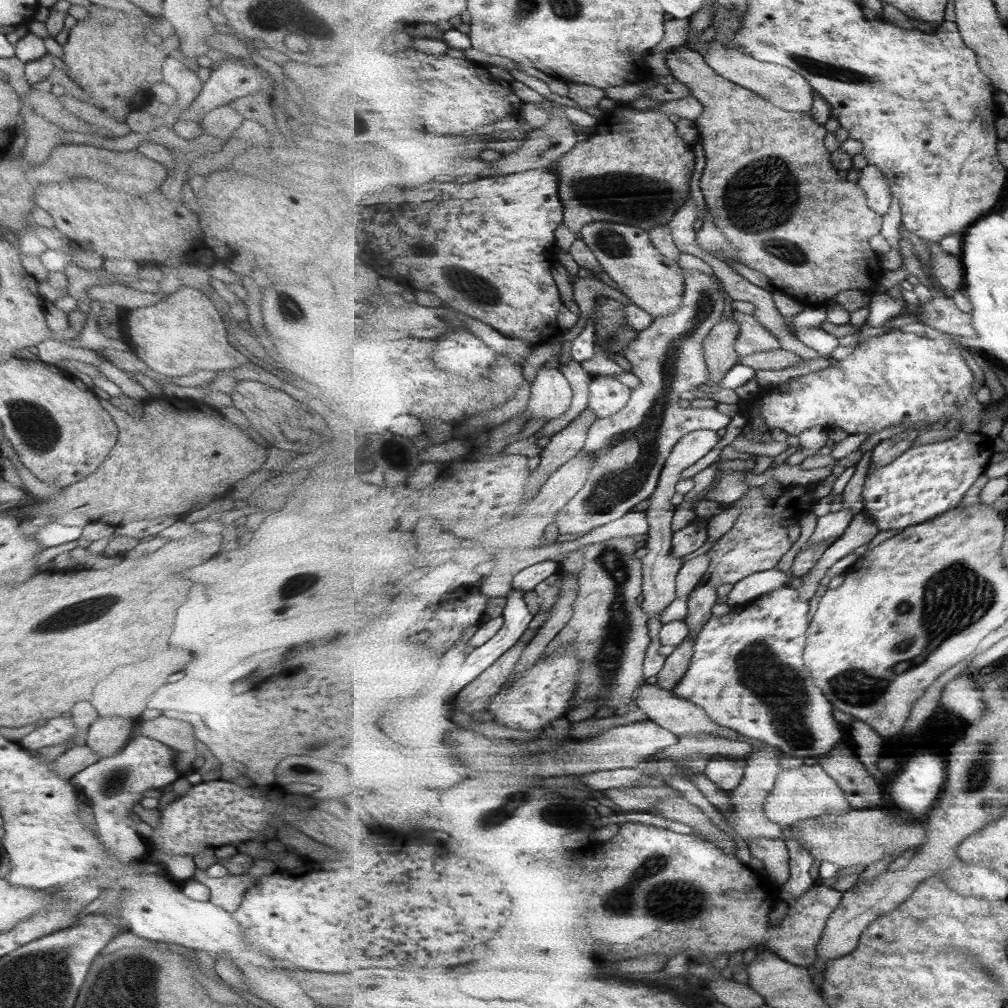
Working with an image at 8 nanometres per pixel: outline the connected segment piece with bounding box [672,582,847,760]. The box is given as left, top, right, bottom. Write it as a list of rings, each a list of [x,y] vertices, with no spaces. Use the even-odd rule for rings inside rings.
[[[790,582],[780,588],[775,588],[772,592],[757,598],[756,600],[751,600],[746,604],[734,607],[733,610],[722,617],[715,617],[708,623],[706,630],[701,632],[699,636],[699,642],[697,640],[695,655],[688,671],[688,674],[682,679],[682,682],[672,690],[676,696],[684,700],[688,700],[702,708],[707,710],[707,713],[714,719],[718,724],[721,724],[725,728],[733,728],[750,738],[755,738],[758,740],[766,741],[777,748],[781,748],[784,753],[791,754],[795,757],[800,758],[816,758],[817,760],[822,760],[827,757],[827,754],[834,750],[836,744],[844,738],[844,733],[847,727],[844,724],[836,720],[834,716],[834,710],[837,708],[834,706],[830,698],[826,697],[826,693],[817,684],[814,678],[812,669],[805,661],[805,650],[809,646],[809,630],[810,630],[810,612],[811,601],[801,600],[799,596],[800,589],[798,589],[797,583]]]

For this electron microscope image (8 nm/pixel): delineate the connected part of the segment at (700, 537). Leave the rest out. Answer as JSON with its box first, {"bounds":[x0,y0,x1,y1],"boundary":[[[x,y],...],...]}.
{"bounds":[672,516,712,559],"boundary":[[[698,516],[684,528],[674,532],[672,556],[684,559],[696,550],[700,550],[708,540],[708,524],[712,516]]]}

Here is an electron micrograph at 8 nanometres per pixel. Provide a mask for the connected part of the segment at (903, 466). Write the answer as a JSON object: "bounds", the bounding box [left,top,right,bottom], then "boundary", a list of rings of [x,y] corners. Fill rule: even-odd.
{"bounds":[863,430,996,531],"boundary":[[[962,430],[955,438],[948,441],[914,446],[908,449],[896,462],[877,468],[870,465],[863,493],[864,506],[872,513],[882,530],[897,529],[904,531],[917,524],[928,523],[960,507],[968,490],[978,482],[980,474],[989,466],[990,458],[996,452],[994,439],[982,432],[966,432]]]}

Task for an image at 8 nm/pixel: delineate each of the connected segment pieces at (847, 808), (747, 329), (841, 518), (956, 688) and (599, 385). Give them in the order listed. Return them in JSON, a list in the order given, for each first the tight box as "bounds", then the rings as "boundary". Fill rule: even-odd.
[{"bounds":[766,765,853,827],"boundary":[[[802,765],[778,774],[776,788],[766,803],[768,818],[788,827],[802,819],[814,818],[825,814],[848,814],[853,808],[846,791],[840,783],[824,768],[815,765]]]},{"bounds":[734,311,783,357],"boundary":[[[738,311],[734,313],[734,316],[740,321],[742,327],[742,334],[737,342],[741,357],[783,348],[780,338],[766,328],[754,314]]]},{"bounds":[794,508,855,561],"boundary":[[[842,508],[839,512],[831,512],[826,516],[818,516],[815,531],[810,540],[799,549],[794,561],[810,547],[818,546],[818,544],[826,544],[826,542],[838,542],[841,536],[848,530],[852,524],[855,515],[852,514],[850,508]]]},{"bounds":[942,674,986,723],"boundary":[[[964,674],[964,678],[955,678],[945,686],[942,704],[973,723],[974,720],[980,720],[986,710],[982,702],[982,688],[982,681],[968,678]]]},{"bounds":[591,375,634,418],"boundary":[[[596,375],[591,387],[591,404],[599,418],[616,416],[630,402],[634,390],[612,377]]]}]

